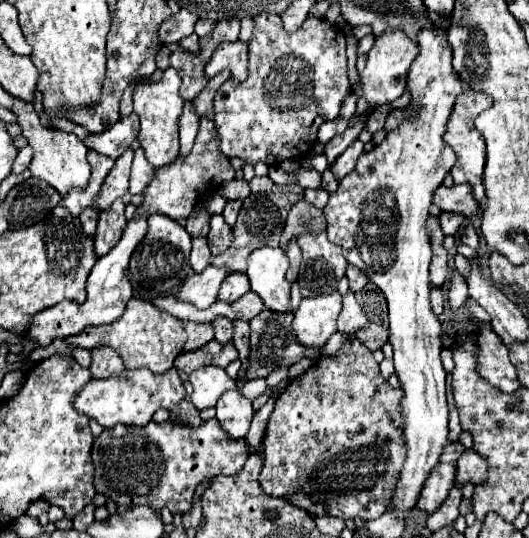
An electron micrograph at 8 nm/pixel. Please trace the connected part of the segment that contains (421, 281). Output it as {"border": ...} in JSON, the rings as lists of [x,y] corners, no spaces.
{"border":[[[435,23],[431,29],[419,31],[419,55],[413,61],[407,73],[407,93],[411,101],[407,109],[417,109],[415,115],[407,115],[397,129],[389,131],[383,143],[375,145],[369,153],[359,157],[355,169],[339,181],[339,189],[331,193],[329,203],[323,213],[327,219],[327,237],[331,243],[343,247],[345,259],[359,267],[369,281],[373,281],[387,297],[389,305],[389,343],[395,351],[395,373],[401,381],[403,389],[403,421],[405,421],[405,443],[407,443],[407,459],[401,471],[399,487],[391,499],[391,505],[397,509],[397,515],[405,519],[405,515],[415,507],[423,481],[429,471],[439,463],[439,455],[443,447],[449,445],[447,439],[447,401],[445,401],[445,369],[441,365],[439,353],[443,347],[441,341],[441,325],[431,311],[429,305],[429,261],[431,261],[431,245],[425,233],[425,221],[429,217],[429,205],[433,191],[443,183],[443,177],[455,165],[455,151],[443,141],[443,133],[447,127],[447,117],[455,105],[455,99],[463,91],[459,75],[451,65],[451,45],[447,43],[447,29],[443,23]]]}

